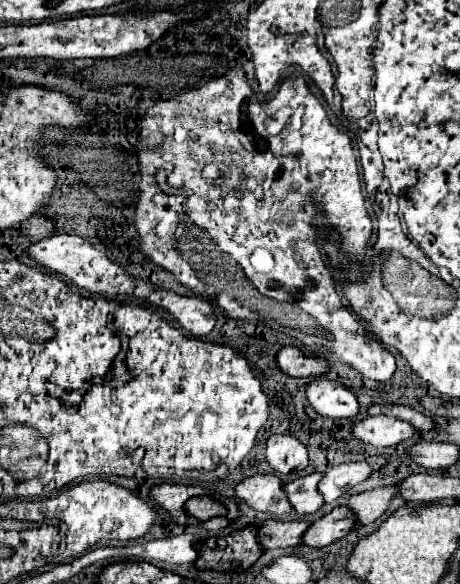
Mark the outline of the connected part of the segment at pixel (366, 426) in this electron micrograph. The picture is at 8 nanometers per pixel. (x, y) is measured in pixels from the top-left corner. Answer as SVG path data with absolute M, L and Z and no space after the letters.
M367 416L353 424L351 436L375 448L397 446L415 434L415 428L393 416Z

